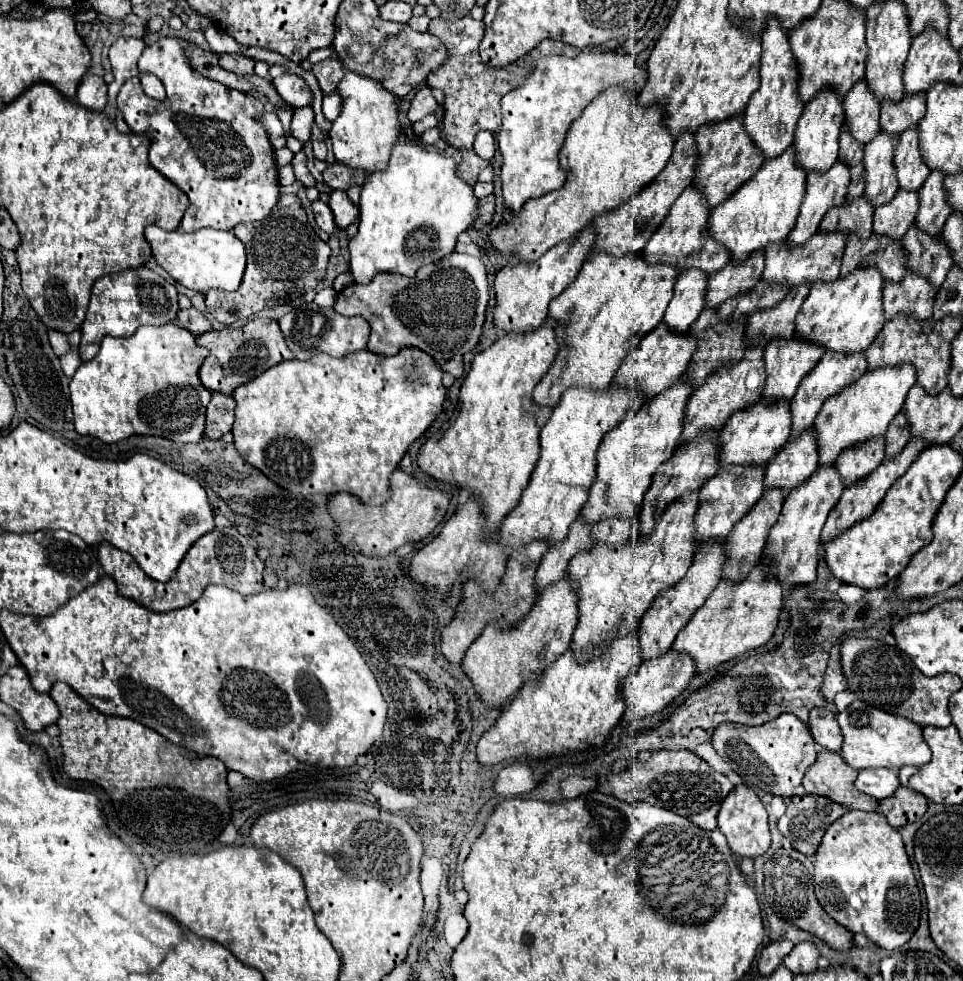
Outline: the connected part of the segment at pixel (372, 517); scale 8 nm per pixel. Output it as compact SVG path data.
M396 469L390 477L390 501L384 505L366 505L352 493L336 493L330 497L330 515L336 519L340 531L338 541L368 557L384 557L406 543L418 543L428 537L444 519L450 505L450 491L430 487L414 475Z

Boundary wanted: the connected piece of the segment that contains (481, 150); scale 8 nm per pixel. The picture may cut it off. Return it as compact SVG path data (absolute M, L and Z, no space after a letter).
M480 131L476 135L476 141L474 141L474 151L480 159L486 159L490 161L496 153L496 147L494 147L494 137L490 131Z

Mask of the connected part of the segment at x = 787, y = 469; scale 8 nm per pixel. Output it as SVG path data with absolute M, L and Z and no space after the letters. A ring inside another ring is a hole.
M814 427L800 435L790 435L786 445L774 455L766 467L766 489L778 487L784 493L802 485L818 467L818 443Z

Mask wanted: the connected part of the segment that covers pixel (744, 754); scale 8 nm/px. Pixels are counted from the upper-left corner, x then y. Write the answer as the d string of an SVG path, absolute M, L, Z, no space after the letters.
M782 713L758 727L720 723L712 733L712 747L748 785L782 797L792 797L794 787L802 783L804 771L814 763L818 753L808 727L792 713Z

